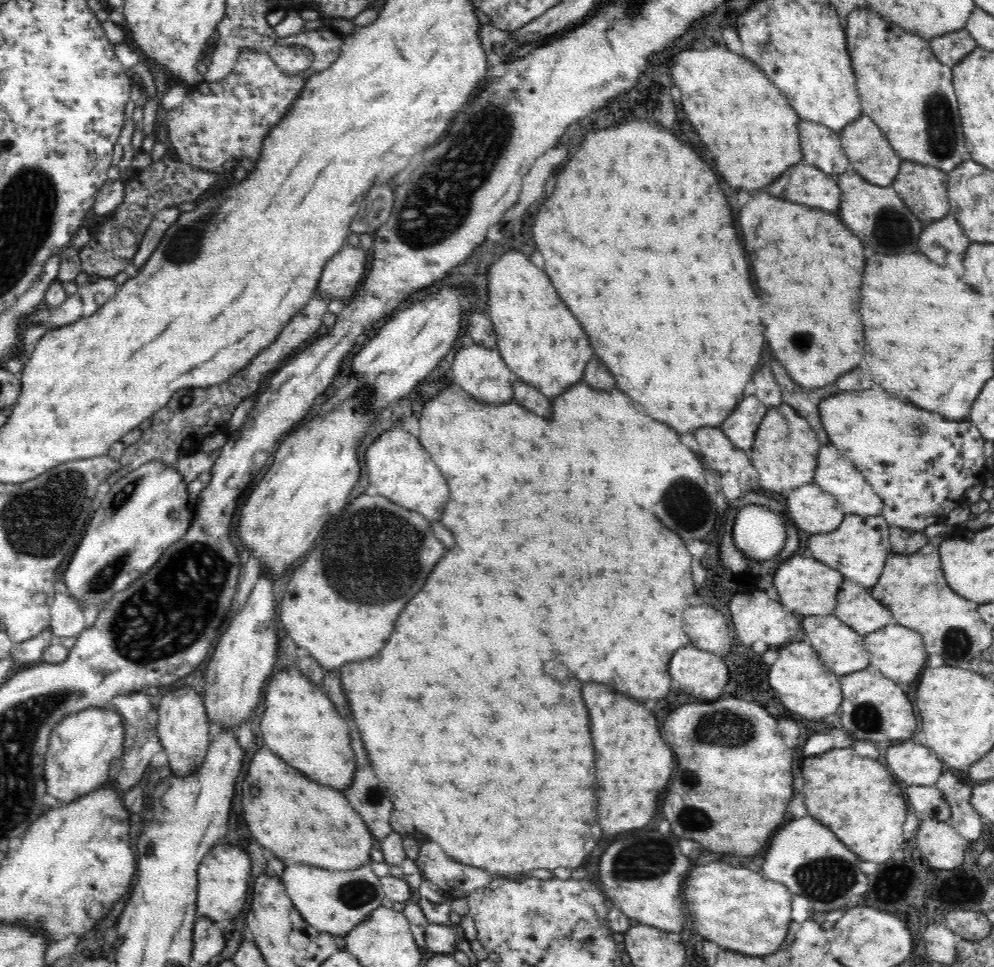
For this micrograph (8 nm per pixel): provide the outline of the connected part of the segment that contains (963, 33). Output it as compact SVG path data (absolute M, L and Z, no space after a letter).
M966 28L946 32L944 35L938 35L936 38L930 39L928 42L935 57L950 68L960 62L960 59L964 58L969 51L977 47L977 42L974 41Z

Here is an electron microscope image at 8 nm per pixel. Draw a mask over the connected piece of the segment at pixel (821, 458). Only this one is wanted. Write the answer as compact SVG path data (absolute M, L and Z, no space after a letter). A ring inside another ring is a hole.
M831 443L821 445L820 450L817 451L816 463L816 471L813 474L814 483L831 494L841 504L845 513L870 517L882 515L882 499L872 489L863 474L835 446L832 446Z

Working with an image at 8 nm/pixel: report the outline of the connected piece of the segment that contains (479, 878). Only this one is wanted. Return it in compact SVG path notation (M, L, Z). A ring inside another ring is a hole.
M421 842L417 857L416 864L422 870L422 876L455 898L467 897L473 890L486 886L494 878L493 874L482 868L454 861L436 842Z

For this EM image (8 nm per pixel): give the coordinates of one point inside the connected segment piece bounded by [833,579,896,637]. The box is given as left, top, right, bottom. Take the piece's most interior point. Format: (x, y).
(855, 606)

